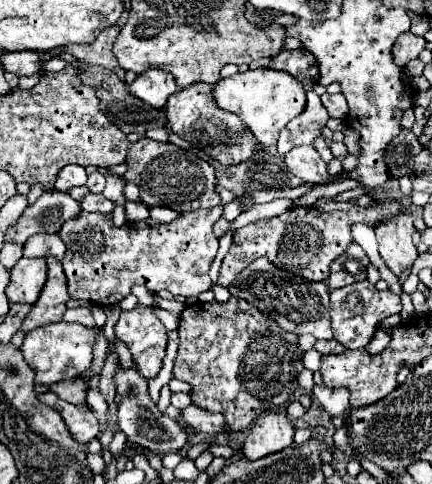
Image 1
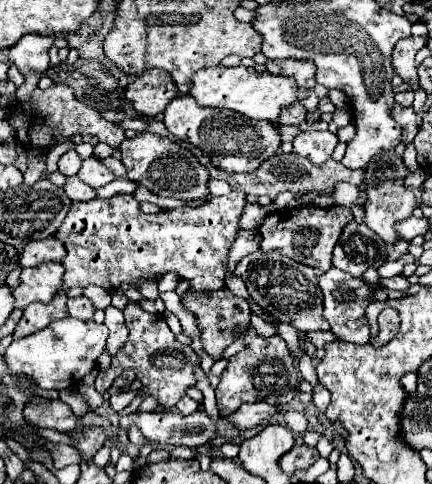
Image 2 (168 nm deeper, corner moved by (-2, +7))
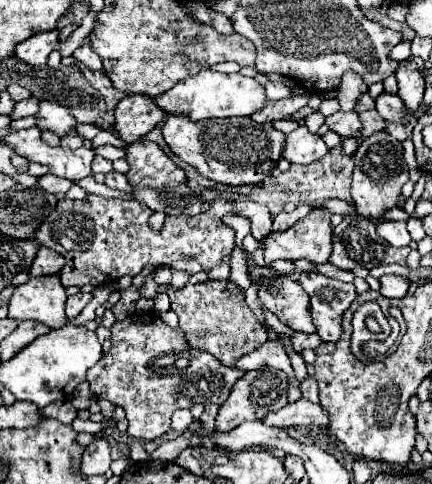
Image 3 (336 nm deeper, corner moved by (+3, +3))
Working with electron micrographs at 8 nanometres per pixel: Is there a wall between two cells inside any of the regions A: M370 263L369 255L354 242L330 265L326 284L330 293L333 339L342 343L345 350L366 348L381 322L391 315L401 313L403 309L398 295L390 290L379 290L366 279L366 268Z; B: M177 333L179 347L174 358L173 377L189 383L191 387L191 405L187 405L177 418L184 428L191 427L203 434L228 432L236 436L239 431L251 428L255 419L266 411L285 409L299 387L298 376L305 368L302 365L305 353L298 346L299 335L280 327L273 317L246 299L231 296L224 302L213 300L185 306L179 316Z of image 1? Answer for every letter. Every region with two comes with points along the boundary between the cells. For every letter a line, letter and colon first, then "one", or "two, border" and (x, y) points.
A: two, border (365, 279), (359, 279), (350, 284), (329, 290)
B: two, border (191, 404), (197, 404), (211, 412), (219, 412), (223, 417), (224, 429), (226, 431)

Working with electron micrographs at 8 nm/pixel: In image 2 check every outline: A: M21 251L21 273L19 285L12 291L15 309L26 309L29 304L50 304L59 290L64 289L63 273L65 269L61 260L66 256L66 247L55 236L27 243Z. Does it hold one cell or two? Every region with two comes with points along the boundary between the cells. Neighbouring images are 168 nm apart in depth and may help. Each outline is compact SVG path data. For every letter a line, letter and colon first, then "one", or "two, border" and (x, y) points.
A: two, border (60, 263), (50, 261), (33, 267), (22, 268)

